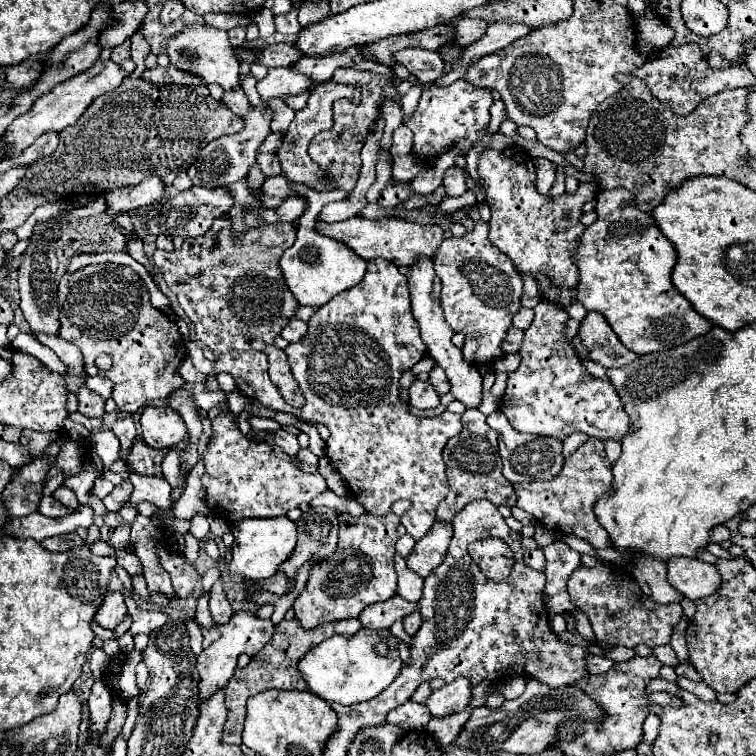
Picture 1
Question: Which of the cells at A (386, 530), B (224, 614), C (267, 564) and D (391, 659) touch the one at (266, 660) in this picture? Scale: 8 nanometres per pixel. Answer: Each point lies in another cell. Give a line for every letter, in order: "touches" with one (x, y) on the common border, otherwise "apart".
A: touches (323, 623)
B: apart
C: apart
D: touches (318, 644)

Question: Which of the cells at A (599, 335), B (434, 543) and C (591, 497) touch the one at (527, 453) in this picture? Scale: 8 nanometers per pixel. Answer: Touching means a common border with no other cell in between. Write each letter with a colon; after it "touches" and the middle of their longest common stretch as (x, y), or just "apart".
A: apart
B: apart
C: touches (543, 480)

